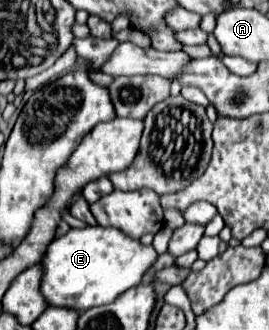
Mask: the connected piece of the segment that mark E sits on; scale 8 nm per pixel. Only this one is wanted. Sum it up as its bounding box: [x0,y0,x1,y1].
[41,227,157,309]

